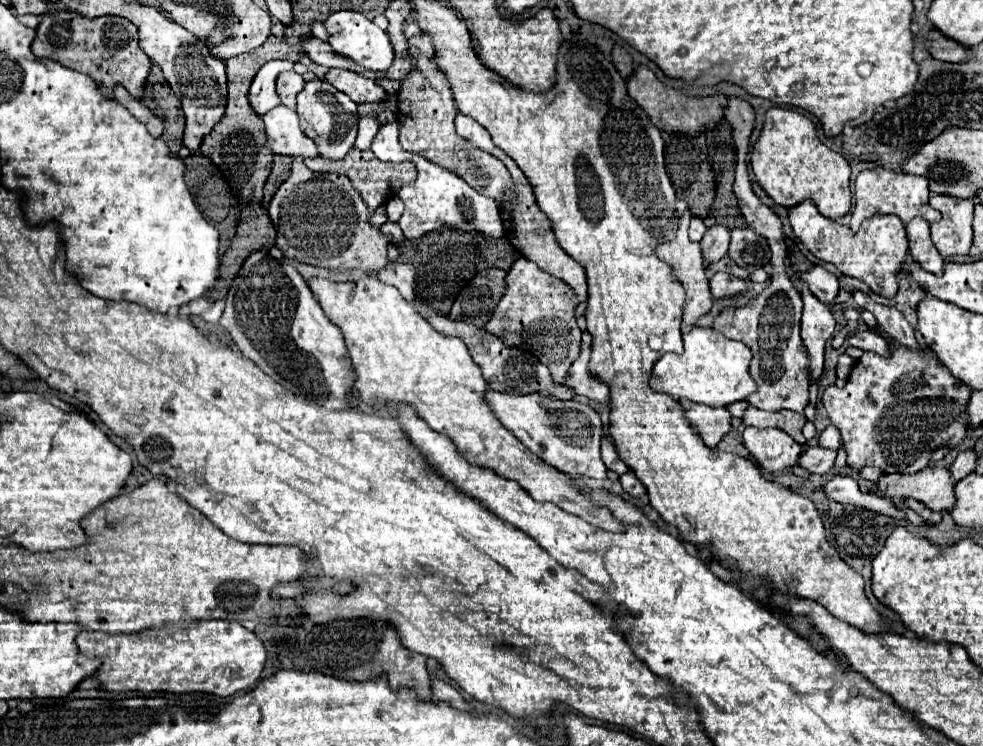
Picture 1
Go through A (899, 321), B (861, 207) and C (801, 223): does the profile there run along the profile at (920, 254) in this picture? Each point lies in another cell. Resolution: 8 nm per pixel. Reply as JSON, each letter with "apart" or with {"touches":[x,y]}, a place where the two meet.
{"A":"apart","B":{"touches":[920,217]},"C":{"touches":[907,239]}}

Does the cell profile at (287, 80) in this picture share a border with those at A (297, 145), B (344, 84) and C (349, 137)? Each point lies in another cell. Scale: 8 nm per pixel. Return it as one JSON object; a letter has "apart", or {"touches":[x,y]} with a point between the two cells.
{"A":{"touches":[288,105]},"B":"apart","C":{"touches":[298,94]}}

